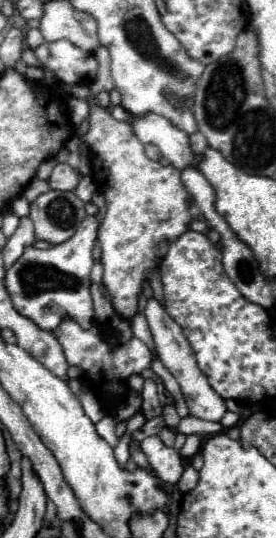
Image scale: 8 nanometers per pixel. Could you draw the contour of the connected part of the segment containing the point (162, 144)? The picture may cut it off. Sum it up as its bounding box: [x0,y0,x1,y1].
[131,113,203,169]

